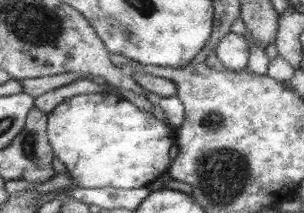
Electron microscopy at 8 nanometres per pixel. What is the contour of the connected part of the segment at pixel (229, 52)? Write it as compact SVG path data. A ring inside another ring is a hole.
M229 31L219 40L214 51L223 67L229 71L243 71L250 52L248 43L244 35Z

